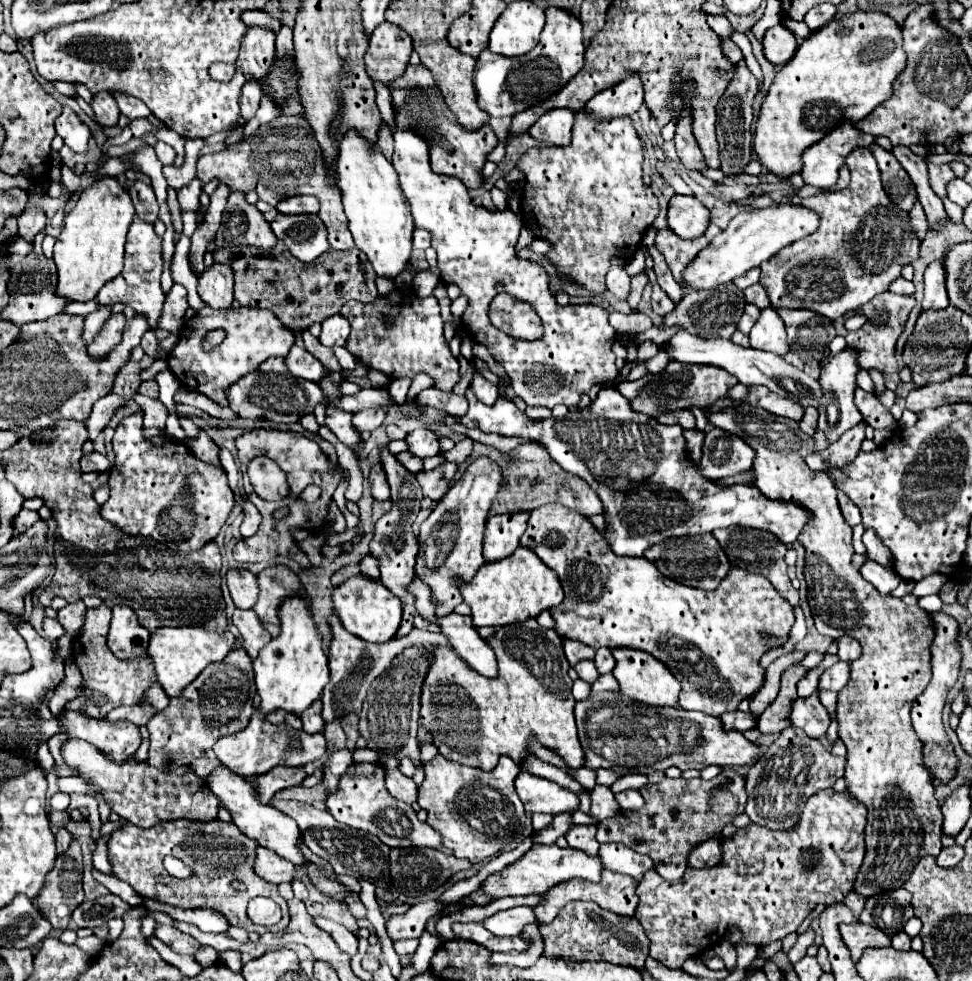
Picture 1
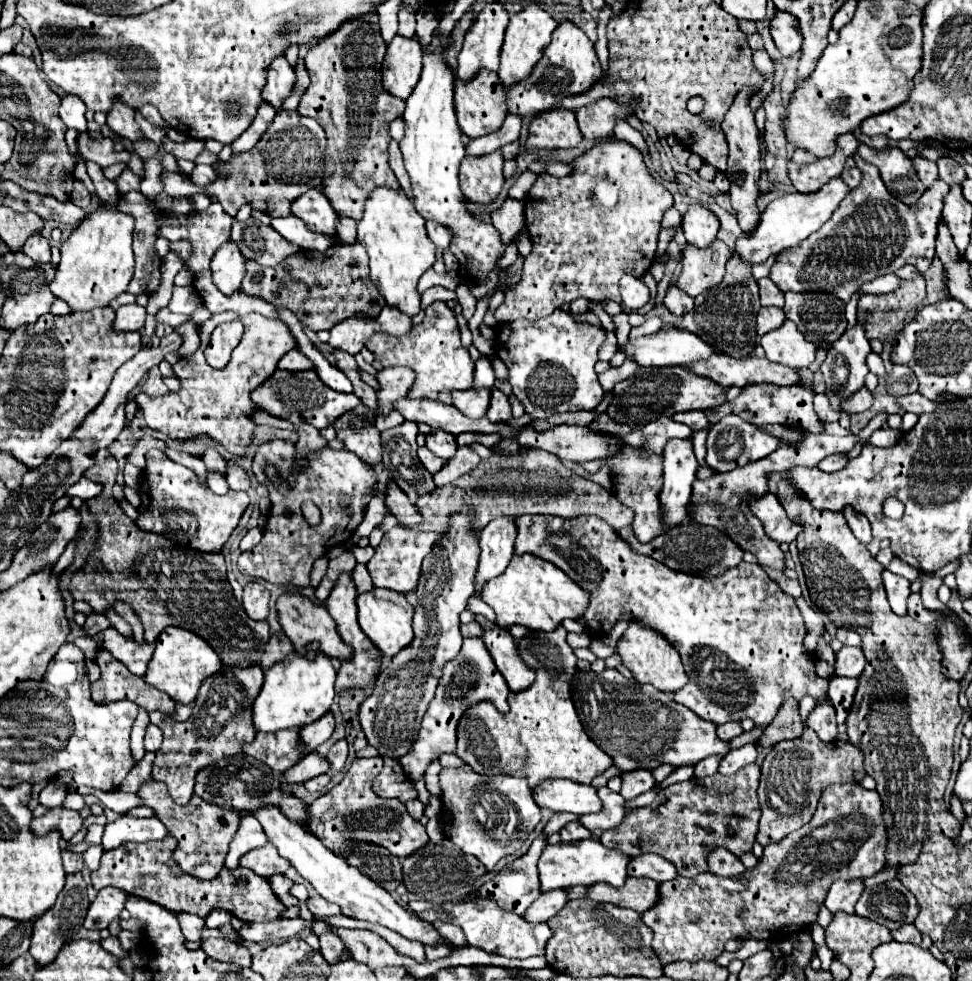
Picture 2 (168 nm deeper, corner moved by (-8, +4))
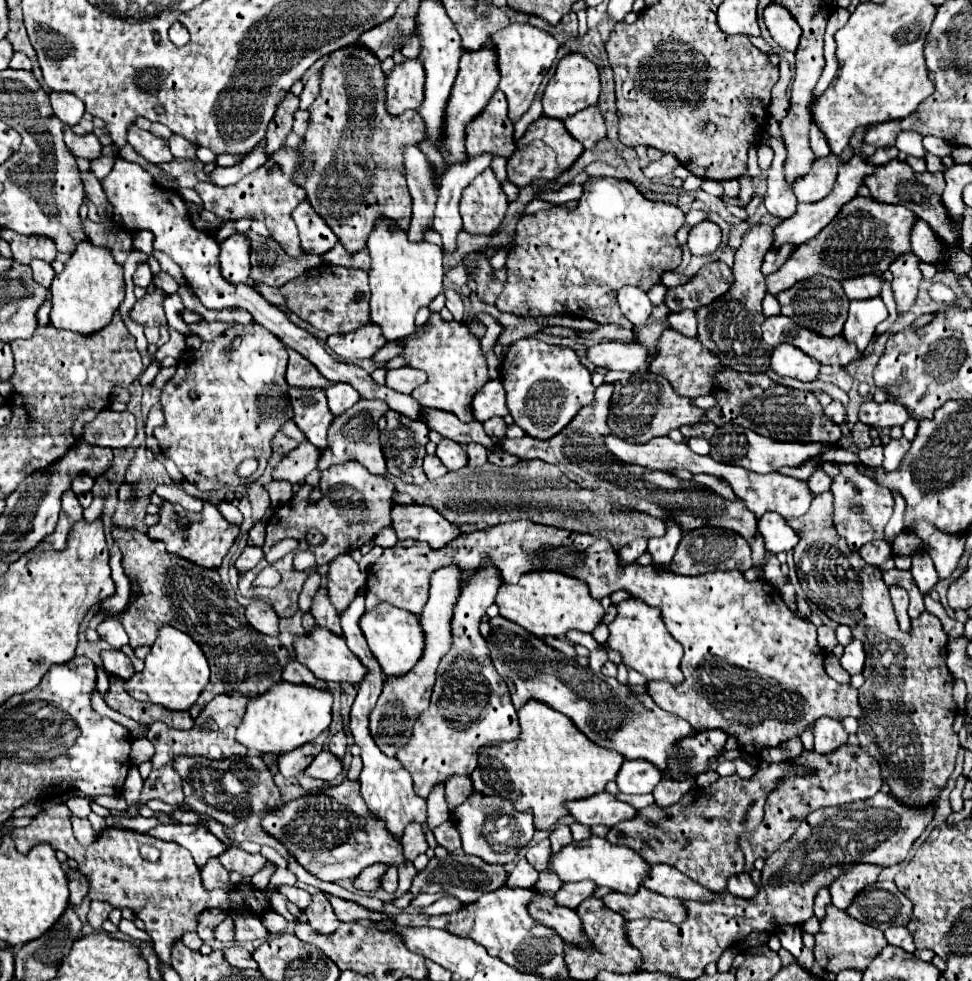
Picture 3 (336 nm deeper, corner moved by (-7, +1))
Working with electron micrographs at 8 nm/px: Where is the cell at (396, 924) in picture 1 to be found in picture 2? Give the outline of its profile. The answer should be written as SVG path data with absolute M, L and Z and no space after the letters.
M541 833L527 855L515 859L501 873L495 873L487 883L483 883L477 891L479 897L495 899L505 911L523 915L525 909L537 899L541 893L537 879L537 859L545 849L547 837Z

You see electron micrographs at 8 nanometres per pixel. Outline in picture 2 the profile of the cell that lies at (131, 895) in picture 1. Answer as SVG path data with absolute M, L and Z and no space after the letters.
M89 845L89 849L85 851L85 853L81 853L83 855L83 863L91 869L91 871L95 871L97 867L99 867L99 859L101 859L101 855L103 855L103 847L101 845Z

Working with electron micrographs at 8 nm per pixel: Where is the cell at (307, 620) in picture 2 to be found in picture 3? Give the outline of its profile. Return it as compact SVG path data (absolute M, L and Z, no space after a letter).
M314 626L310 632L294 636L294 652L296 652L296 660L300 660L300 664L308 666L320 680L326 680L326 682L358 684L366 672L366 668L360 664L360 660L356 656L352 656L350 648L344 644L344 636L332 634L328 628L322 628L322 626Z

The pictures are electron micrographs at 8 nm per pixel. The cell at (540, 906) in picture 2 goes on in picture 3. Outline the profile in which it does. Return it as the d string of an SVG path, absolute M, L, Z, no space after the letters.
M590 880L574 882L574 884L562 884L562 888L552 898L558 906L566 906L566 908L574 910L584 898L592 896L594 888L596 888L596 884L592 884Z

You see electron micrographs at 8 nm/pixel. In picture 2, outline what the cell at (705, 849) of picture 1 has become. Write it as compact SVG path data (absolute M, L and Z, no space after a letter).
M713 849L709 855L709 871L723 877L741 877L745 867L737 857L733 857L733 853L725 853L725 849Z

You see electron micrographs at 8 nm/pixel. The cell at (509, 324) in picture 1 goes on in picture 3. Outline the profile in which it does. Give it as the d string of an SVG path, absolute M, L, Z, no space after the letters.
M592 178L584 184L584 192L576 208L562 204L552 206L530 216L522 216L516 228L516 244L508 256L508 280L502 294L496 298L496 308L500 312L516 316L546 316L546 314L572 314L578 318L596 320L600 324L616 322L628 328L628 320L622 318L620 306L616 304L614 292L626 284L638 286L648 292L660 282L666 270L674 270L680 264L680 246L676 242L676 232L684 224L684 212L660 200L648 200L636 186L628 180L618 178Z

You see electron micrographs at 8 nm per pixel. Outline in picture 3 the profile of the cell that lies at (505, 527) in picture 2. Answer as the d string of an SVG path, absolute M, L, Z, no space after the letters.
M486 558L462 588L452 618L452 648L442 658L436 672L430 708L418 716L410 742L396 754L402 766L410 772L416 794L422 798L428 796L436 782L444 782L450 774L470 774L476 768L476 754L480 746L512 740L520 734L508 686L496 672L488 644L478 630L488 606L494 604L500 584L500 570Z

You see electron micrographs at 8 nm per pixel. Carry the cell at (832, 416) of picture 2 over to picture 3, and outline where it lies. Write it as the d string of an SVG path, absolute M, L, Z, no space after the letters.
M830 402L826 408L824 408L824 414L834 422L834 424L842 424L844 422L844 416L846 416L846 412L844 412L844 408L842 408L842 404L840 402Z

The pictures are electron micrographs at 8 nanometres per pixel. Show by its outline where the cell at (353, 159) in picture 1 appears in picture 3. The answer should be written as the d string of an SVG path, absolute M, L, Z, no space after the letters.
M386 216L376 218L366 246L372 260L368 270L372 290L370 320L382 326L382 332L390 342L410 336L416 330L416 312L422 306L428 306L430 300L442 292L442 248L428 242L408 240L408 232L402 230L396 220Z

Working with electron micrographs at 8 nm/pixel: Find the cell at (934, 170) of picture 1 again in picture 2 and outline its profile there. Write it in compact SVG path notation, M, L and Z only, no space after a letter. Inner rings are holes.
M855 155L855 163L863 171L861 185L849 191L833 217L817 233L801 241L797 249L785 249L777 255L769 279L783 293L825 291L847 303L863 283L879 277L879 273L894 273L906 265L917 267L921 273L929 269L935 257L937 221L941 219L943 197L949 185L937 179L931 189L909 207L885 189L873 165L859 155ZM891 255L894 255L895 265L891 265Z

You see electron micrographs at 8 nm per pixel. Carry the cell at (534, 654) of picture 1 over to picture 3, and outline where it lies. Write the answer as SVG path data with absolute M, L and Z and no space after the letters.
M528 700L520 710L520 736L516 740L508 740L502 744L484 746L478 752L478 766L476 772L470 774L474 790L484 794L496 794L504 798L512 798L516 804L516 810L532 810L534 812L534 824L536 828L548 828L550 824L558 822L562 816L566 816L566 810L562 808L564 800L572 798L586 798L592 794L598 794L604 790L606 782L614 780L624 758L618 752L600 748L592 740L588 740L574 724L568 720L568 716L556 712L544 702Z

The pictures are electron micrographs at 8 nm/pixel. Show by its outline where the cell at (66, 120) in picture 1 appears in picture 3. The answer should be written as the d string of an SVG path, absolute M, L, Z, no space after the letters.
M52 92L50 102L52 102L52 108L54 108L54 114L66 126L74 126L74 124L80 122L80 118L84 114L84 104L80 100L76 100L76 96L62 94L62 92Z

